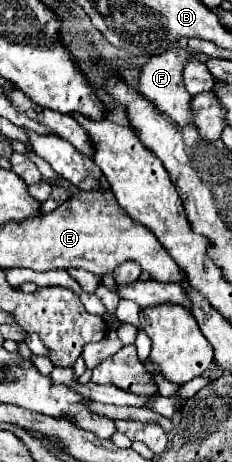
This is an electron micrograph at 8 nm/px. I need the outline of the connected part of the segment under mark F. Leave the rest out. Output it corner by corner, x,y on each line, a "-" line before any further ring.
171,50
159,56
151,56
141,68
139,68
139,92
147,96
161,112
165,112
171,120
177,124
191,124
191,110
189,110
189,100
191,94
185,92
183,86
183,68
187,60
193,60
195,52
185,52
185,50

